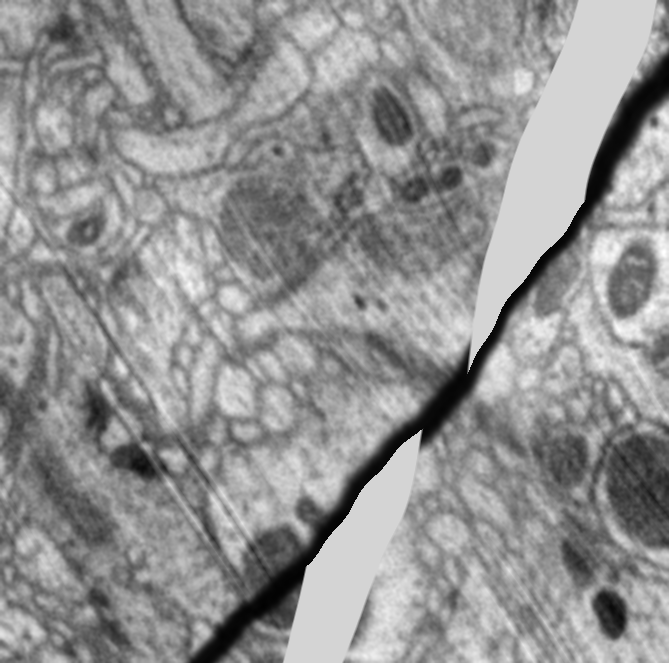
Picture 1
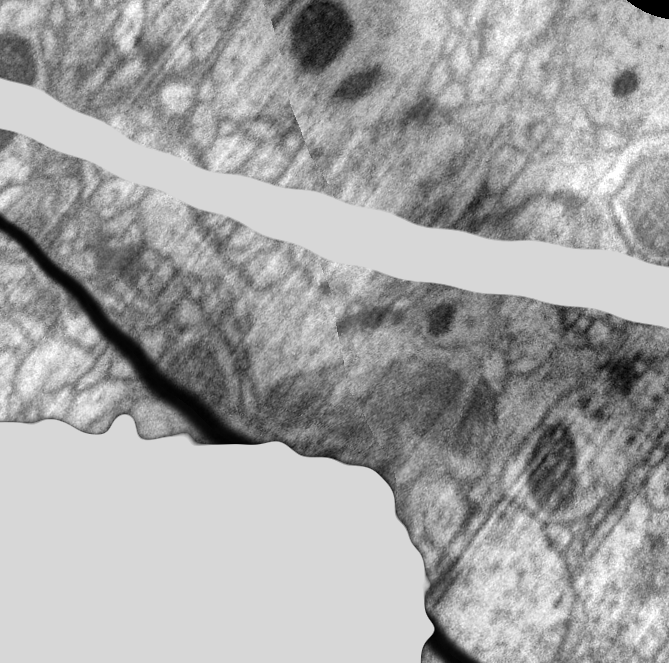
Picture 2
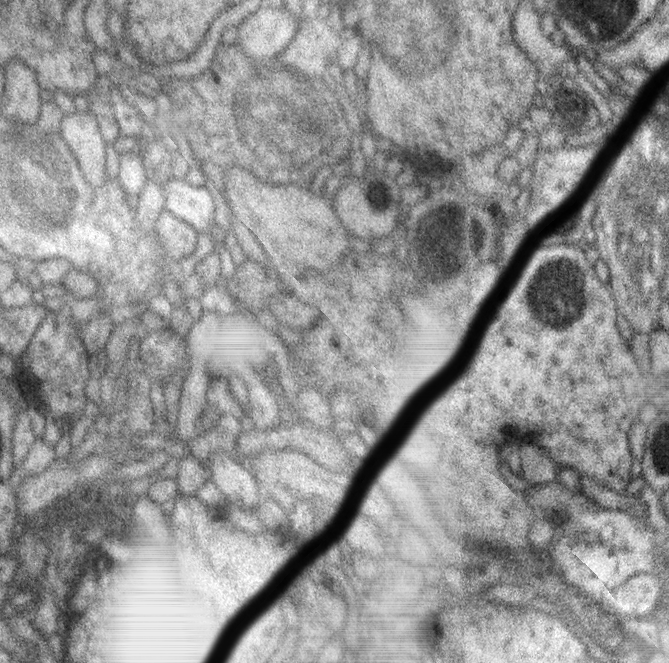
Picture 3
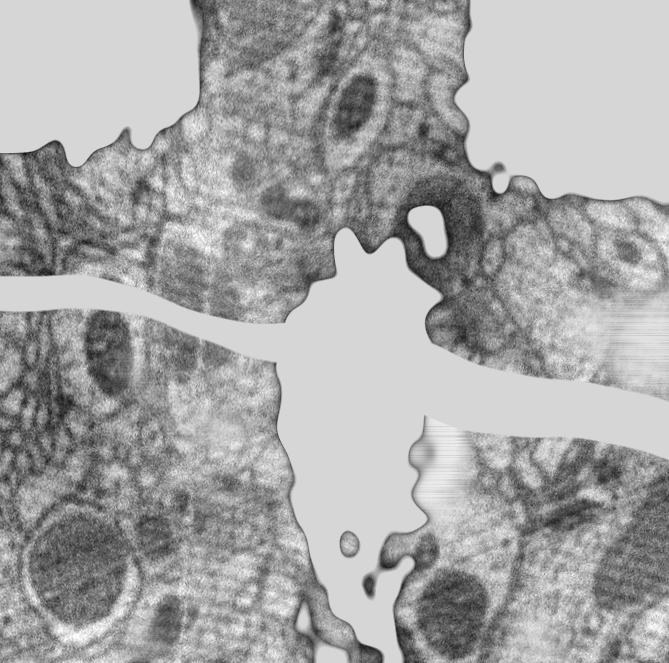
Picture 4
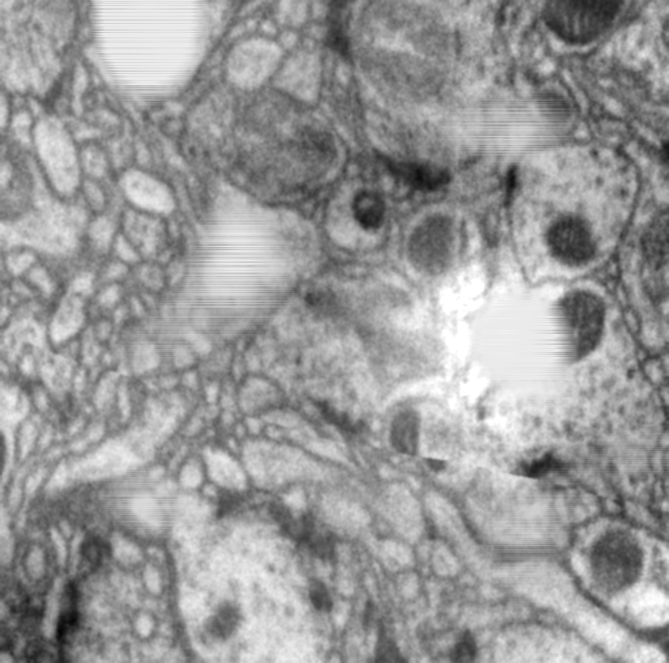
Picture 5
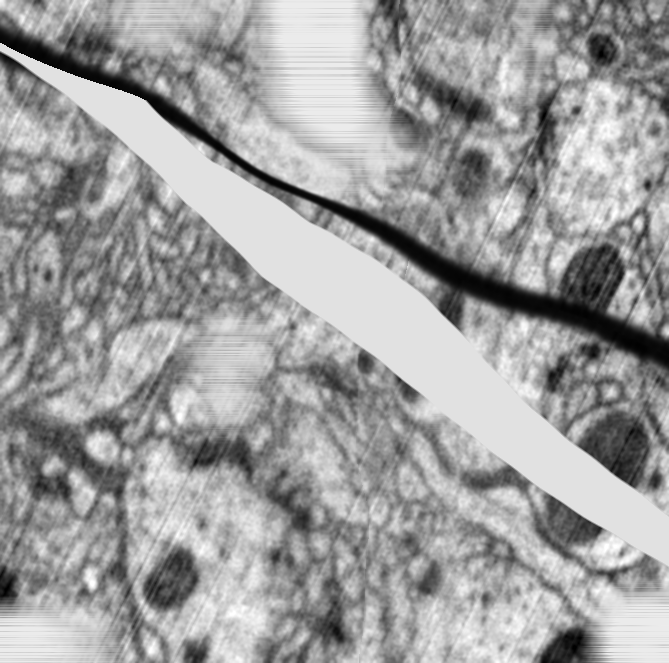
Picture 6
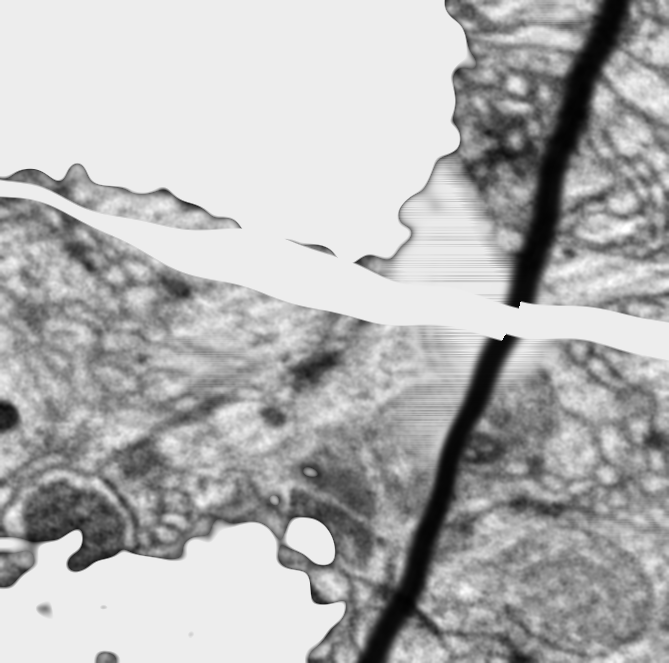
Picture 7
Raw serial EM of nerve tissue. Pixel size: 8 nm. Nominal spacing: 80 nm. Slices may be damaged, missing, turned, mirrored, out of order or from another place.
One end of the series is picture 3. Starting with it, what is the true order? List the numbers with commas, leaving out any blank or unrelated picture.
3, 5, 6, 2, 7, 1, 4

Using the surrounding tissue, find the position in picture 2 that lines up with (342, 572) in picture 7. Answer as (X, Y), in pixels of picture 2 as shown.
(498, 462)

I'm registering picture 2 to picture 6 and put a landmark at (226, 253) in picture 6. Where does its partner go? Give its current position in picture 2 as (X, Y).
(182, 372)

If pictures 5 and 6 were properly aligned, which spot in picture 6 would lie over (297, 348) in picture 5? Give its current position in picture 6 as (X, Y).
(301, 314)

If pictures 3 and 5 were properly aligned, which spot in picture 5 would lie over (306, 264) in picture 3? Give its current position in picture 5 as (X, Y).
(302, 281)

